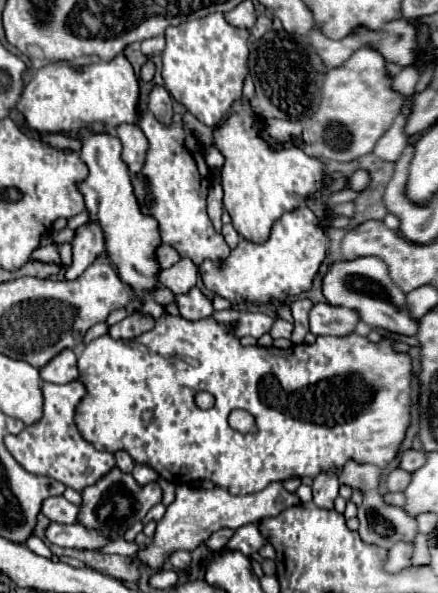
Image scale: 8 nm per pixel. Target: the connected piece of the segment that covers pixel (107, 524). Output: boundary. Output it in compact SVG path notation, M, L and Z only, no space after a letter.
M118 467L112 469L102 481L82 491L84 505L80 507L80 523L90 529L100 529L104 535L122 537L126 529L130 529L136 521L142 521L144 515L162 501L162 489L158 483L150 483L140 487L132 475L124 475Z

